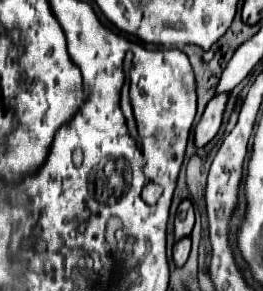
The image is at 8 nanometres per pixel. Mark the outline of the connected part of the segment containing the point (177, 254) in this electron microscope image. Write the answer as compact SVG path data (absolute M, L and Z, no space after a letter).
M183 237L183 239L179 239L175 243L175 247L173 247L173 261L175 261L177 267L185 265L185 261L189 257L189 251L191 251L191 237Z

